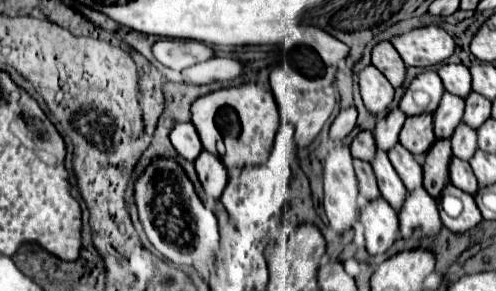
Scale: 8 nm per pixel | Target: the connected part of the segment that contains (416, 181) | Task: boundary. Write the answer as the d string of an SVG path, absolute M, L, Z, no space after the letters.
M395 145L387 155L407 189L419 189L423 185L423 167L407 149L403 149L403 145Z

